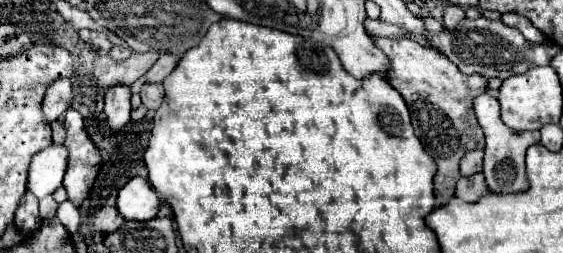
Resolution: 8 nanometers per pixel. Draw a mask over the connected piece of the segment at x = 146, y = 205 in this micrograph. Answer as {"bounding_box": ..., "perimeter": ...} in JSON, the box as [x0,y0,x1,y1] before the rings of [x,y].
{"bounding_box":[118,177,160,221],"perimeter":[[[146,177],[130,179],[118,193],[118,211],[124,219],[150,221],[158,215],[160,197],[150,187]]]}

